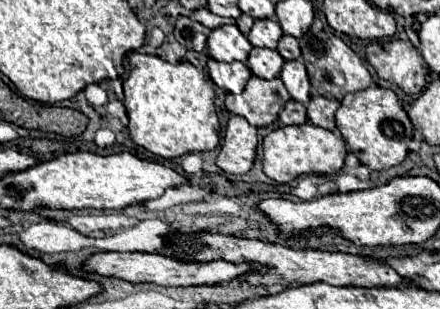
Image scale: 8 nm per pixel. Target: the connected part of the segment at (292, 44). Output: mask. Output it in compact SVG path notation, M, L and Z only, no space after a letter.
M282 35L278 41L278 53L284 59L300 59L300 47L298 47L298 39L292 35Z

